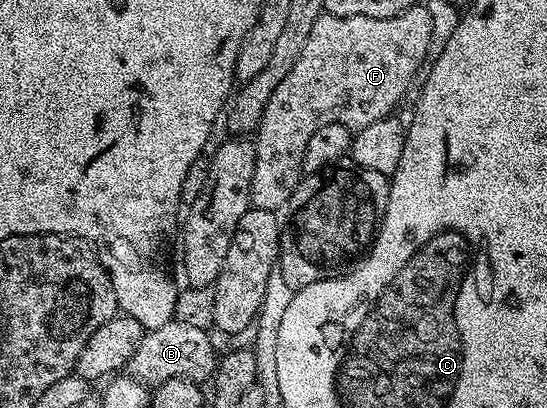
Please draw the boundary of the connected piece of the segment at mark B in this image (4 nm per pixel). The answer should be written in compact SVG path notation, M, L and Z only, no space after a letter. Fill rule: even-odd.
M177 322L161 325L161 329L153 329L141 337L141 345L137 345L137 353L127 362L126 370L139 383L154 389L170 379L188 379L203 385L215 374L217 354L211 344L212 336L201 329L193 329L193 325L181 325Z

